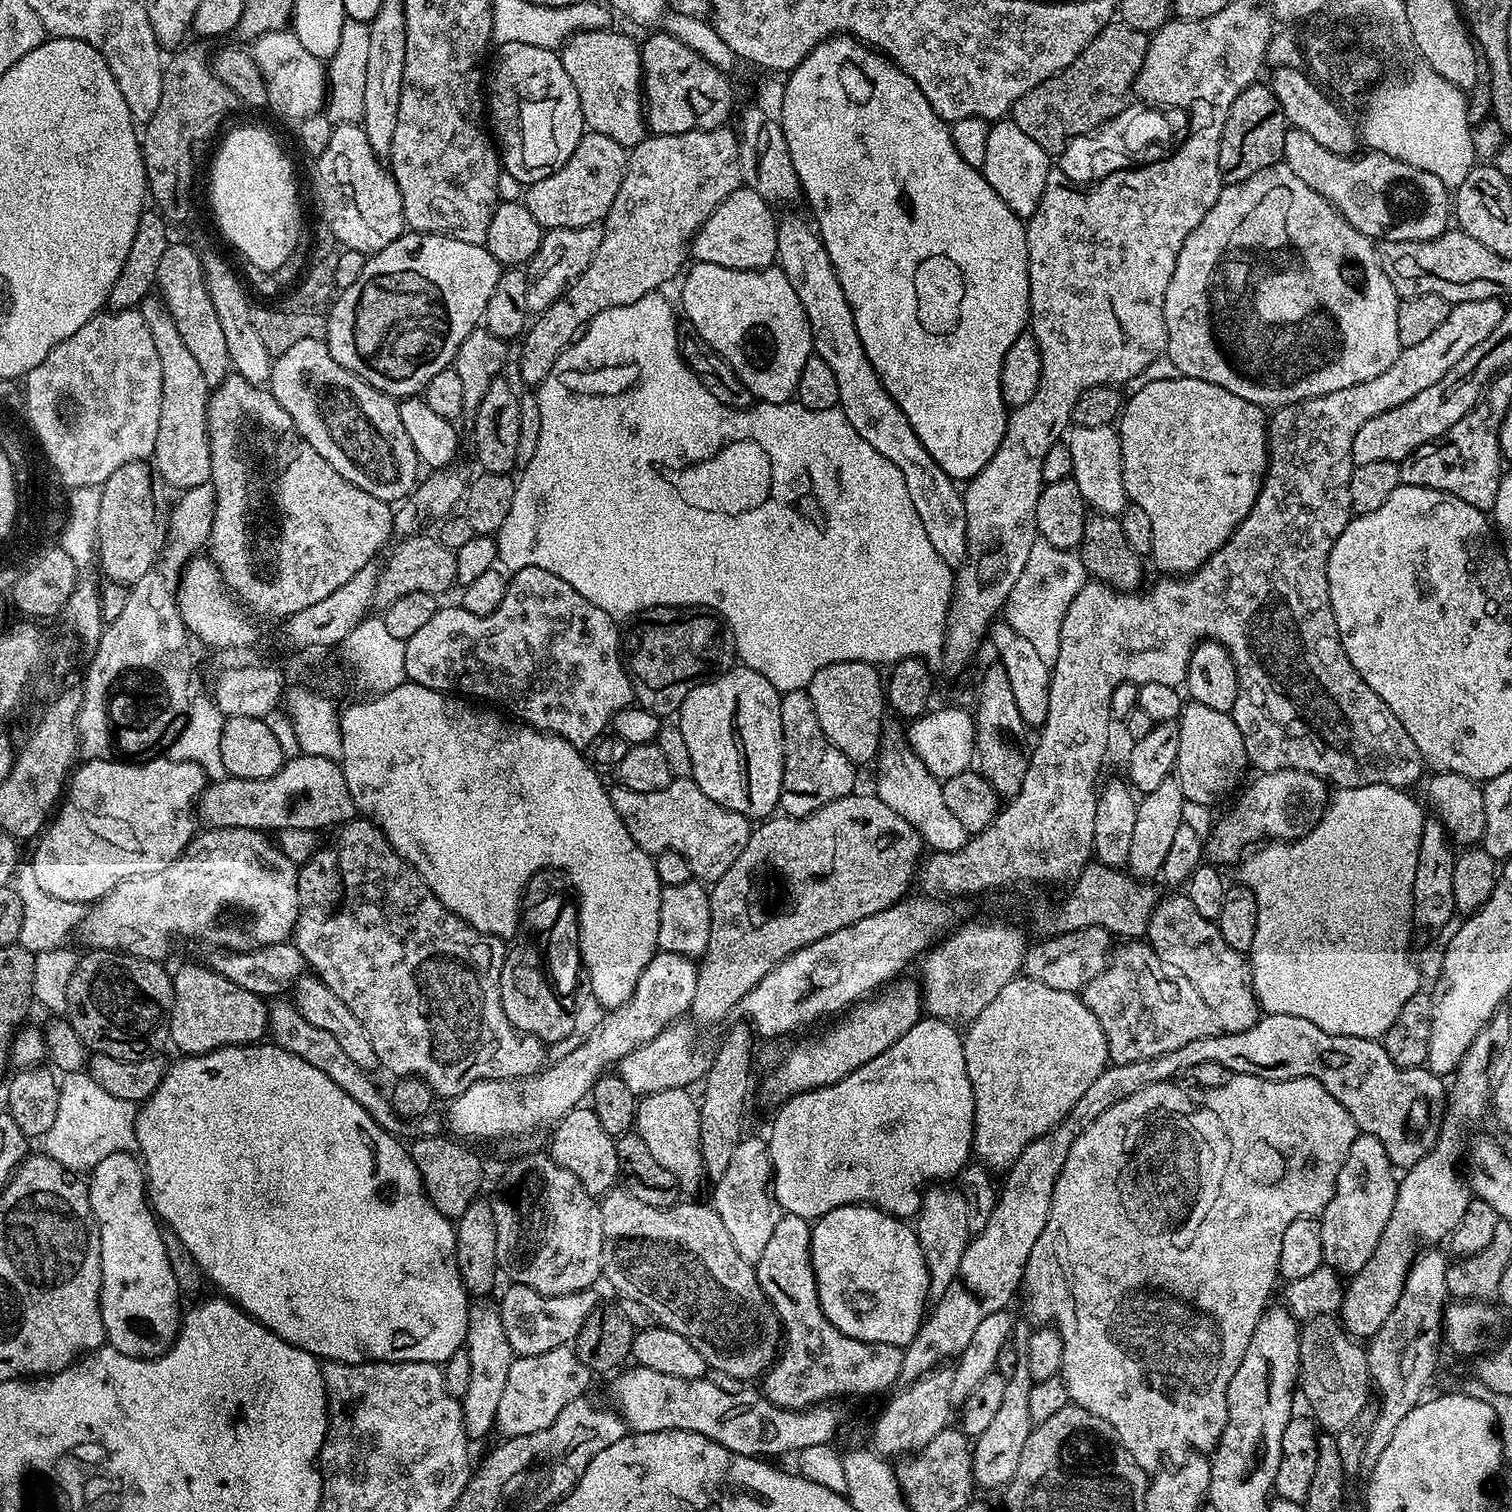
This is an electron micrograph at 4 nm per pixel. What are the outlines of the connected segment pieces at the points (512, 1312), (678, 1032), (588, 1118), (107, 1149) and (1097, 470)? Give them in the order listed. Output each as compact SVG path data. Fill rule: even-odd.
M509 1283L507 1287L504 1297L498 1300L498 1307L506 1339L517 1357L538 1355L556 1347L571 1345L586 1318L590 1318L592 1311L598 1307L595 1291L592 1290L565 1296L544 1296L530 1286Z
M684 1023L668 1025L666 1030L662 1030L662 1034L658 1034L658 1038L654 1038L646 1046L638 1046L638 1050L626 1054L626 1058L620 1060L618 1074L638 1098L649 1096L658 1090L688 1088L695 1080L696 1083L703 1081L709 1066L712 1065L712 1057L709 1049L706 1050L700 1045L695 1032L697 1029L691 1023Z
M591 1106L571 1108L551 1132L550 1155L558 1166L570 1170L570 1174L578 1178L578 1182L593 1198L603 1197L613 1191L620 1174L616 1141L610 1134L606 1134L606 1130L602 1130L602 1124L598 1122L598 1114Z
M100 1094L100 1108L92 1108L84 1112L84 1122L76 1122L70 1126L56 1126L53 1122L48 1133L42 1137L43 1155L54 1158L63 1168L77 1174L84 1174L102 1158L110 1158L110 1154L132 1152L136 1148L136 1113L137 1105L131 1100L108 1098Z
M1111 424L1089 428L1073 427L1067 433L1066 443L1072 459L1071 479L1078 482L1078 490L1082 490L1085 505L1092 512L1104 512L1107 516L1119 517L1120 511L1130 502L1126 486L1122 482L1122 446L1119 431Z

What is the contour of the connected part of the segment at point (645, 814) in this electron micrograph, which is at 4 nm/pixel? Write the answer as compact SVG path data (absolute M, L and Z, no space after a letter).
M673 778L665 788L653 792L635 792L629 788L616 786L611 789L610 795L614 802L614 810L618 810L626 830L630 830L634 842L638 842L638 846L644 852L682 854L682 858L690 862L693 877L700 882L714 882L722 878L722 874L726 874L726 870L734 866L734 858L738 858L738 854L746 850L746 842L750 842L752 837L753 821L734 810L726 810L726 806L718 806L718 802L706 798L706 794L702 794L702 790L691 778Z

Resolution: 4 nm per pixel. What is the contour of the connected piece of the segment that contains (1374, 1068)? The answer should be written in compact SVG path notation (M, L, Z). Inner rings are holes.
M1264 1014L1257 1020L1250 1030L1241 1032L1221 1032L1219 1036L1210 1038L1198 1038L1194 1042L1186 1042L1186 1046L1178 1046L1178 1050L1170 1050L1161 1056L1155 1056L1153 1060L1139 1060L1129 1064L1112 1064L1105 1068L1094 1083L1074 1102L1070 1114L1062 1118L1046 1134L1034 1138L1022 1154L1003 1173L1004 1185L999 1185L994 1214L990 1214L990 1222L986 1222L986 1230L975 1233L969 1239L966 1246L966 1254L962 1254L962 1266L958 1266L958 1274L954 1282L931 1305L930 1311L925 1315L918 1334L904 1348L904 1365L900 1371L900 1380L905 1385L913 1384L918 1378L922 1378L927 1372L941 1367L945 1362L958 1358L962 1350L970 1342L974 1330L985 1318L995 1312L1005 1311L1009 1307L1012 1295L1021 1291L1024 1282L1026 1262L1030 1258L1030 1250L1034 1250L1034 1242L1038 1242L1038 1234L1048 1221L1052 1195L1054 1194L1054 1182L1066 1162L1066 1154L1070 1154L1070 1146L1110 1106L1122 1102L1122 1098L1130 1098L1138 1090L1142 1090L1151 1084L1157 1084L1163 1080L1172 1080L1179 1074L1187 1073L1190 1066L1198 1066L1198 1062L1218 1062L1226 1066L1238 1076L1257 1076L1258 1078L1270 1078L1271 1080L1289 1080L1290 1078L1314 1078L1322 1082L1322 1086L1344 1107L1346 1114L1354 1118L1357 1129L1363 1135L1378 1138L1382 1147L1390 1158L1393 1166L1400 1170L1414 1167L1419 1160L1426 1158L1426 1154L1436 1144L1440 1137L1440 1124L1444 1121L1444 1109L1446 1107L1446 1084L1441 1077L1436 1076L1426 1066L1422 1068L1399 1068L1390 1062L1390 1054L1386 1054L1383 1043L1379 1039L1363 1036L1339 1036L1314 1026L1307 1018L1294 1018L1294 1014Z

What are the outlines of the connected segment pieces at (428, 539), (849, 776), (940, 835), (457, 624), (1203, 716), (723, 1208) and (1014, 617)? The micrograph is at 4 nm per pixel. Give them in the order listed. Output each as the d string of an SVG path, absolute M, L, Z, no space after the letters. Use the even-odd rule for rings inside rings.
M417 534L403 537L400 545L388 556L386 563L380 569L380 577L376 583L376 598L374 601L377 609L389 608L398 598L406 594L421 592L439 597L448 587L456 584L456 554L455 551L442 546L435 535L424 536Z
M799 688L793 692L783 693L780 698L780 709L782 710L782 734L784 735L784 769L782 770L782 790L780 791L780 803L778 805L779 811L786 816L809 816L810 814L814 814L814 810L818 810L822 806L826 806L838 798L853 795L853 793L857 791L857 765L853 764L850 758L846 758L846 754L842 754L842 750L838 750L838 746L834 746L830 742L830 738L826 738L826 734L822 734L822 726L818 726L818 714L814 714L814 702L810 702L807 691Z
M889 723L883 729L880 737L880 750L878 753L878 765L880 769L876 772L876 788L874 794L894 814L906 818L914 830L924 839L925 845L932 852L957 852L969 838L969 832L954 813L946 806L946 798L941 781L936 779L930 770L917 758L915 750L909 745L905 733L900 733L896 724Z
M530 566L523 568L517 572L511 573L508 580L508 589L506 590L506 598L502 598L502 606L498 606L498 610L494 610L494 614L486 614L479 616L478 614L470 614L465 608L453 606L453 608L444 608L444 606L437 607L434 618L430 618L421 628L415 632L410 639L404 641L404 649L406 650L406 677L411 683L418 686L426 686L430 690L438 690L445 694L459 694L464 698L472 698L468 696L477 696L480 700L489 700L497 709L503 710L509 717L515 718L519 723L528 725L529 728L536 728L540 732L551 732L553 736L560 736L563 740L571 740L574 747L584 750L590 742L594 742L594 738L598 738L611 725L612 719L615 718L623 708L629 707L633 703L634 697L632 694L632 683L628 677L628 671L624 668L624 661L620 650L620 637L622 635L621 629L618 627L617 621L613 620L611 616L606 614L606 610L598 610L598 606L594 606L590 602L586 602L586 598L582 598L582 594L578 594L578 590L574 590L574 586L570 586L570 582L562 582L562 578L558 578L558 574L550 574L550 570L542 570L538 566Z
M1193 700L1187 703L1177 719L1179 740L1174 776L1187 803L1209 807L1237 786L1237 779L1248 770L1248 755L1242 732L1231 713L1211 709Z
M750 1136L741 1139L726 1165L726 1172L715 1181L716 1193L711 1203L722 1218L730 1239L734 1241L734 1250L738 1250L738 1254L742 1254L742 1258L754 1266L766 1251L766 1242L770 1234L774 1234L774 1226L778 1226L782 1209L770 1187L772 1159L768 1153L768 1141Z
M1037 538L1031 547L1021 577L1007 596L1007 602L1002 609L1005 621L1014 626L1023 637L1030 638L1035 650L1041 655L1042 662L1048 667L1051 667L1058 658L1062 619L1066 610L1089 578L1085 564L1075 551L1054 547Z

